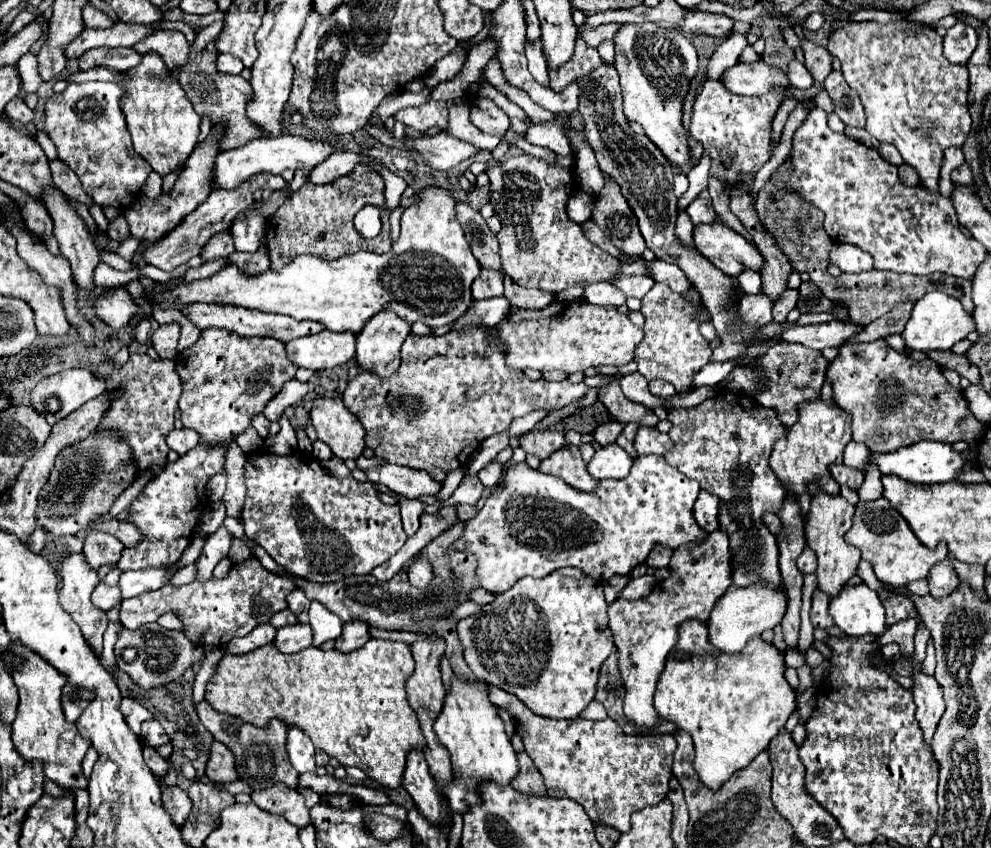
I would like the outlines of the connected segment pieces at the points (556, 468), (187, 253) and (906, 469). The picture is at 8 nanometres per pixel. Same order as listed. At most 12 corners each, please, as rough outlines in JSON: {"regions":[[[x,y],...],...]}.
{"regions":[[[564,446],[540,462],[546,474],[592,492],[596,480],[586,472],[578,446]],[[250,184],[210,192],[144,262],[172,272],[230,228],[252,200]],[[950,444],[870,452],[862,472],[912,484],[950,482],[964,460]]]}

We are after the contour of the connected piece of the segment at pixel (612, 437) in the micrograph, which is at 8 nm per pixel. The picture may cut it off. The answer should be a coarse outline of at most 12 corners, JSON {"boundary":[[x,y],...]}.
{"boundary":[[620,422],[596,428],[594,440],[600,446],[614,444],[622,432]]}

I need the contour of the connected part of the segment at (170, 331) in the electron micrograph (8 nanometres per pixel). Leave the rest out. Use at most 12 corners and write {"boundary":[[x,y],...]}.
{"boundary":[[164,324],[152,334],[160,358],[174,360],[180,326]]}

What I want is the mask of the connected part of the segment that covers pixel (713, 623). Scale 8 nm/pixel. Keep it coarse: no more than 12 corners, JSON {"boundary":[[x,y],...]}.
{"boundary":[[728,588],[708,620],[720,652],[780,624],[784,592]]}

